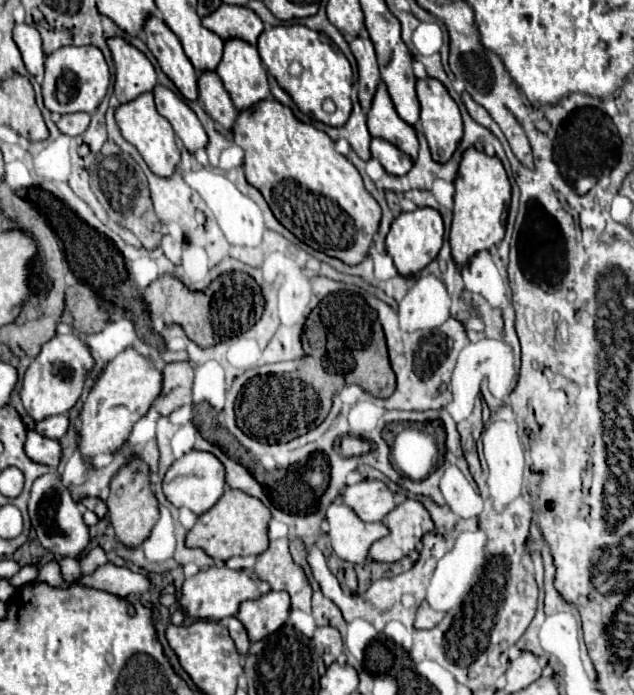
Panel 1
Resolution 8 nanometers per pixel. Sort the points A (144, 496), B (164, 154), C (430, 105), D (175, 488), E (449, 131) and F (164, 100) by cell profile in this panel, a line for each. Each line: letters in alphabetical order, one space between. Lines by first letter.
A
B
C E
D
F

